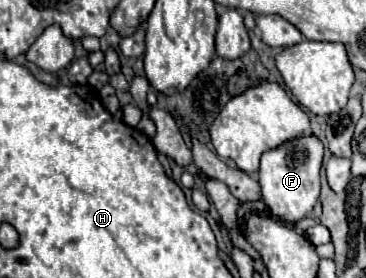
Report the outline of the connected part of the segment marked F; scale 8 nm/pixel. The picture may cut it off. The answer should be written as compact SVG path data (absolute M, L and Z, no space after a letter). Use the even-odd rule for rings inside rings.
M317 135L299 137L261 155L259 185L263 189L263 201L273 215L293 223L313 211L319 199L319 169L323 159L323 143Z

